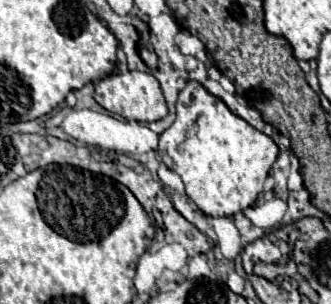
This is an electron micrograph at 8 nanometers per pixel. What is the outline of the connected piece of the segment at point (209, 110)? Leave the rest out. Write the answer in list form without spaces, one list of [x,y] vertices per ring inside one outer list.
[[[190,80],[184,86],[184,90],[178,94],[176,110],[178,110],[178,114],[176,114],[174,124],[160,134],[158,154],[160,154],[162,162],[182,178],[182,182],[186,184],[188,198],[206,216],[214,216],[214,218],[216,216],[234,216],[234,214],[250,208],[256,202],[258,194],[262,192],[266,176],[278,158],[278,146],[274,144],[274,140],[270,136],[266,136],[264,132],[256,130],[254,126],[250,126],[240,116],[232,114],[230,108],[222,100],[218,100],[216,96],[206,92],[206,88],[202,88],[202,84],[198,84],[196,80]]]

